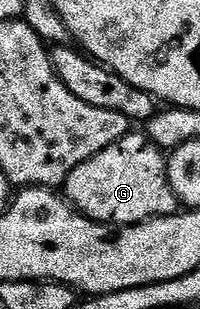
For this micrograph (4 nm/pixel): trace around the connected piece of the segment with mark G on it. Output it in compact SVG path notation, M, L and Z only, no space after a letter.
M130 132L111 148L103 148L91 160L83 160L67 177L64 197L74 211L93 222L134 226L148 218L166 218L179 210L177 193L169 183L166 155L143 132Z

